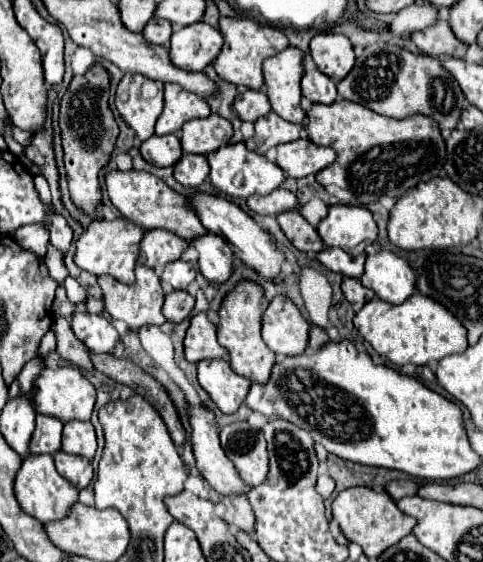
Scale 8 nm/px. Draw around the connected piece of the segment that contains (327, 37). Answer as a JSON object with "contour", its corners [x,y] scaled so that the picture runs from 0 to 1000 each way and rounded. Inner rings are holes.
{"contour":[[[654,60],[642,75],[642,100],[658,125],[683,135],[692,146],[704,146],[733,117],[729,78],[708,60]]]}

